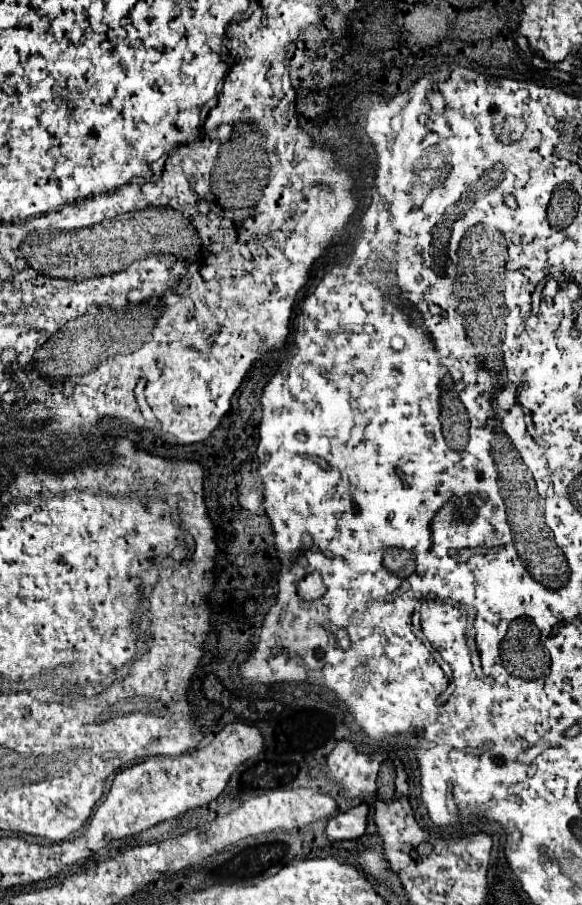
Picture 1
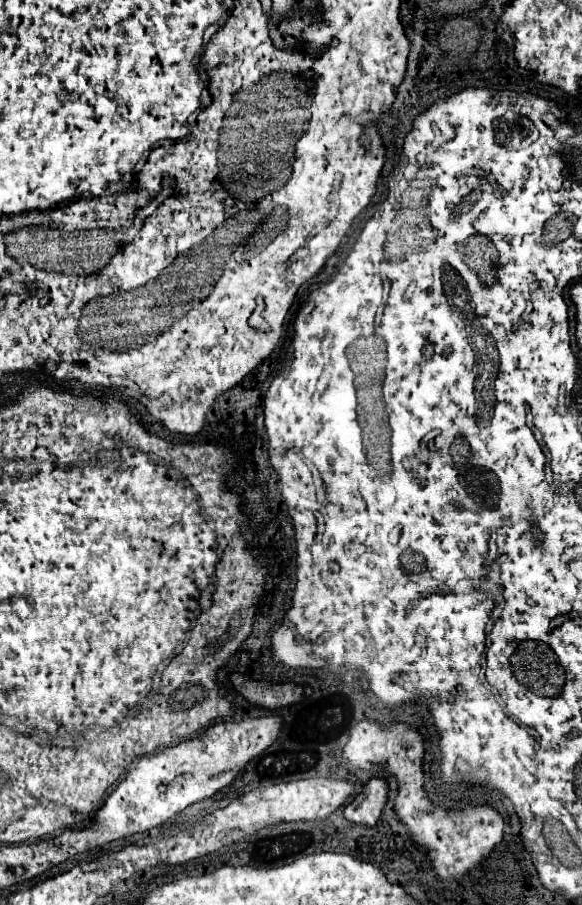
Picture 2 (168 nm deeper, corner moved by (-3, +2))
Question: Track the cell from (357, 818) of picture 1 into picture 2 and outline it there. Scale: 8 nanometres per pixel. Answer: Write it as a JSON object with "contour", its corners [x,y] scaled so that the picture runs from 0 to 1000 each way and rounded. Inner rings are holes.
{"contour":[[[637,859],[624,874],[593,892],[593,905],[603,909],[620,909],[631,914],[641,914],[648,905],[655,903],[655,896],[665,887],[668,867],[658,859]]]}

